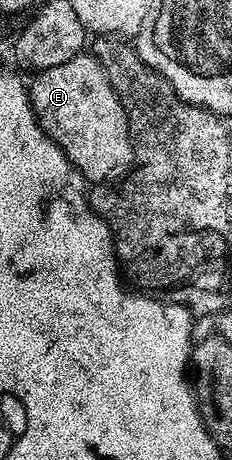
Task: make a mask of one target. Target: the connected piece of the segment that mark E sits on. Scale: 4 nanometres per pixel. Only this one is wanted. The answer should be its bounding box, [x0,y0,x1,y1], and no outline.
[30,52,132,183]

